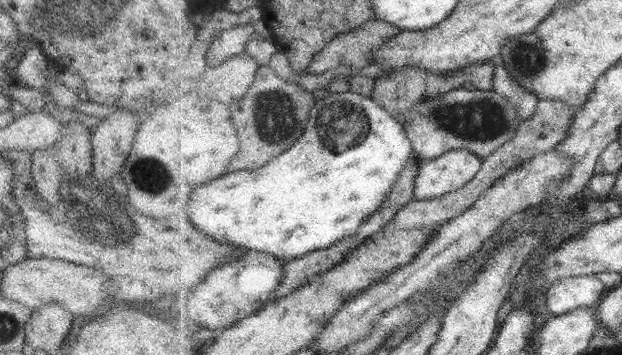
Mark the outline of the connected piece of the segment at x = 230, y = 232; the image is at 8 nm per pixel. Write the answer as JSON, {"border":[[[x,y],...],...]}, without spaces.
{"border":[[[328,93],[327,96],[318,99],[315,103],[315,107],[311,109],[311,115],[308,118],[307,125],[303,136],[300,141],[295,144],[284,155],[280,155],[278,159],[270,161],[266,167],[250,173],[250,171],[238,171],[238,173],[232,173],[232,175],[226,175],[222,179],[216,179],[216,181],[210,181],[206,183],[202,189],[196,189],[196,193],[192,193],[194,201],[192,203],[202,203],[194,209],[194,215],[192,215],[192,221],[196,223],[196,227],[200,231],[204,231],[206,235],[210,235],[212,239],[220,241],[220,243],[234,243],[240,245],[240,247],[246,247],[248,250],[266,252],[278,257],[279,260],[288,261],[302,256],[306,256],[307,253],[315,252],[322,249],[328,249],[331,245],[342,241],[345,237],[355,234],[360,227],[362,227],[365,221],[371,215],[374,215],[383,203],[388,201],[394,184],[398,181],[400,174],[405,170],[405,167],[409,165],[411,157],[415,153],[411,139],[407,136],[407,130],[403,123],[394,117],[390,112],[384,110],[379,102],[374,101],[372,98],[360,95],[359,93]]]}

